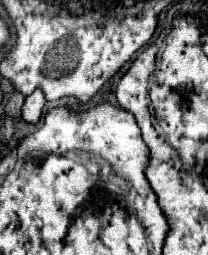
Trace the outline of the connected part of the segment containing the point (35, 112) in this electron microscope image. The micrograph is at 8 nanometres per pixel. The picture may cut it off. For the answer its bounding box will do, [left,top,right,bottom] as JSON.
[22,90,46,124]

